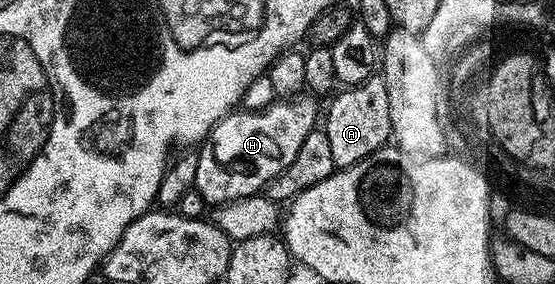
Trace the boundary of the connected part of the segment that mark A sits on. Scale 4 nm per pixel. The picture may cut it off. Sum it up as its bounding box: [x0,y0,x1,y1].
[321,74,392,168]

